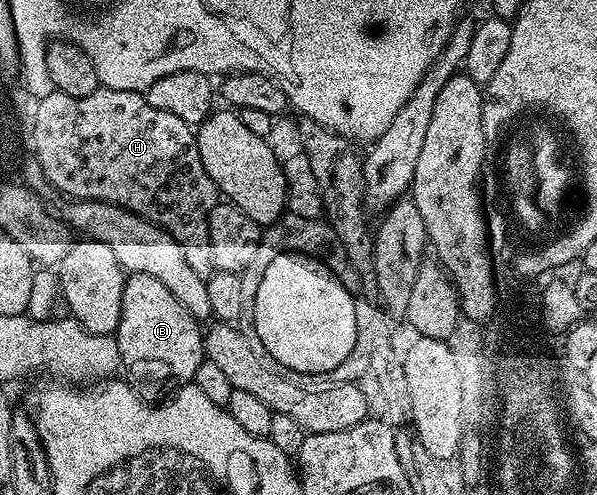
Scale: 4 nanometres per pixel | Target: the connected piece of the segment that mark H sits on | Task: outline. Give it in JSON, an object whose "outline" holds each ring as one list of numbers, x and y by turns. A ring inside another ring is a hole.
{"outline":[[103,86,96,88,94,94,86,94,82,98,74,98,70,94,62,94,58,91,52,91,49,96,41,96,35,101,36,113,32,116,32,144,36,147,35,163,40,165,44,172,45,181,49,185,53,184,58,191,64,195,64,198,73,200,97,200,107,204,116,204,119,208,130,210,150,222,154,222,162,230,166,230,178,241,185,250,208,247,208,215,210,210,218,202,218,193,216,183,206,174,206,166,202,166,202,158,198,154,198,142,193,125,187,124,169,111,160,110,155,106,150,106,145,93,131,92,130,90,110,90]]}

